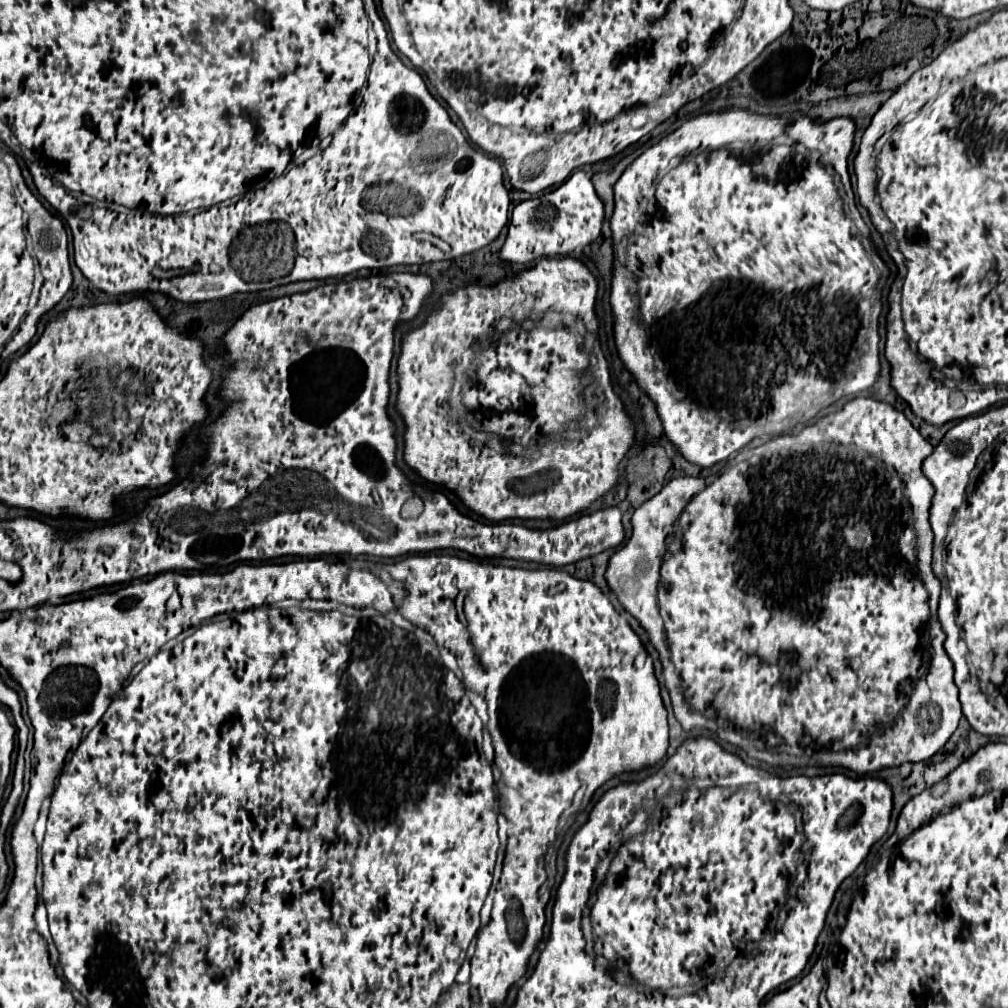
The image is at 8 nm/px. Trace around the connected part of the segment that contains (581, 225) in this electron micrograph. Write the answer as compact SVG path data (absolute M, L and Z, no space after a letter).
M578 169L558 189L522 201L514 207L508 225L508 235L498 253L498 259L504 263L526 265L540 257L576 255L582 247L590 245L600 235L602 217L602 201L598 199L590 177L582 169Z

